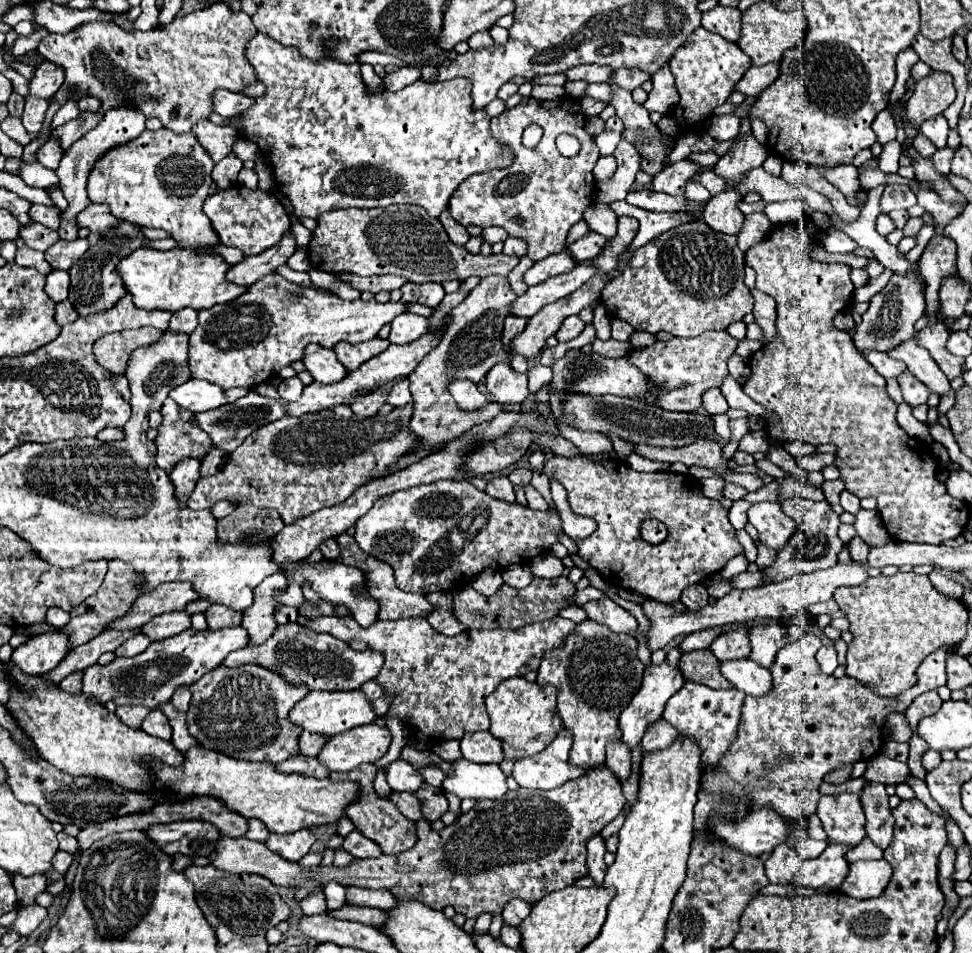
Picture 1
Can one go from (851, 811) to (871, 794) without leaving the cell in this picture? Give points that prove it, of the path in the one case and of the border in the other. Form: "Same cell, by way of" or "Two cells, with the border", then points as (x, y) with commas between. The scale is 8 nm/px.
Two cells, with the border (858, 794), (860, 796), (861, 806), (863, 807), (863, 812), (865, 813), (866, 818), (866, 837)

